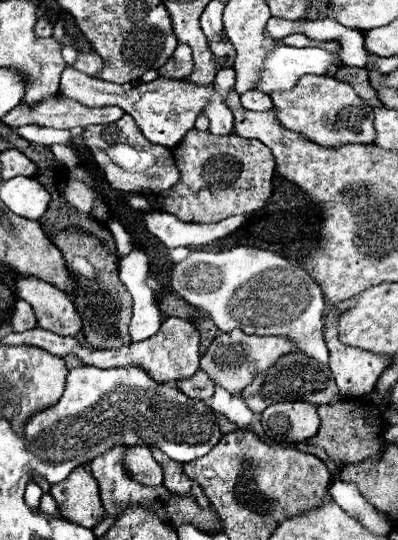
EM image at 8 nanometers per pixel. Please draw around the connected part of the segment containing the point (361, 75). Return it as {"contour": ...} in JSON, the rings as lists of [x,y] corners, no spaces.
{"contour":[[[341,66],[339,72],[335,74],[337,80],[347,82],[353,86],[353,90],[365,100],[369,106],[381,106],[381,100],[377,96],[377,90],[369,82],[369,72],[367,68],[351,68],[351,66]]]}

